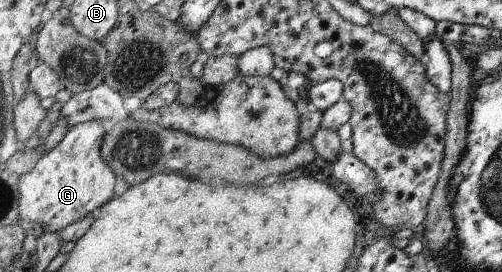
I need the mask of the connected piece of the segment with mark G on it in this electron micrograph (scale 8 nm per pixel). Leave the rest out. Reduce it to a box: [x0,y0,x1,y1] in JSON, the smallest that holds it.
[19,121,119,238]

